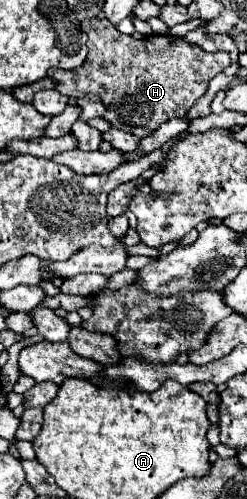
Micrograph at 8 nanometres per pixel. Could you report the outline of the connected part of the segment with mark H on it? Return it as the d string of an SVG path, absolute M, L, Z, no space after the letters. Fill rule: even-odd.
M89 19L89 21L81 23L81 29L89 35L89 41L87 41L89 55L87 55L85 63L83 63L81 67L77 67L77 69L69 69L69 71L63 71L63 69L47 71L47 77L57 79L57 81L59 81L57 91L61 91L61 93L67 95L67 97L85 97L87 93L99 93L99 95L103 97L103 103L107 105L107 113L103 115L103 119L111 121L115 129L125 131L125 127L127 127L129 131L133 131L133 133L137 133L137 135L149 135L153 129L157 129L161 123L169 121L171 117L185 117L187 111L189 111L189 109L191 109L191 107L193 107L193 105L205 95L205 91L207 91L207 87L209 87L209 81L211 81L217 73L223 73L223 69L229 65L229 55L227 55L227 53L215 53L215 55L211 55L211 53L205 53L199 45L191 45L191 43L187 43L185 39L181 39L181 37L173 37L173 35L149 35L149 37L143 37L143 39L133 39L131 35L125 35L125 33L117 31L117 27L111 25L107 19Z

